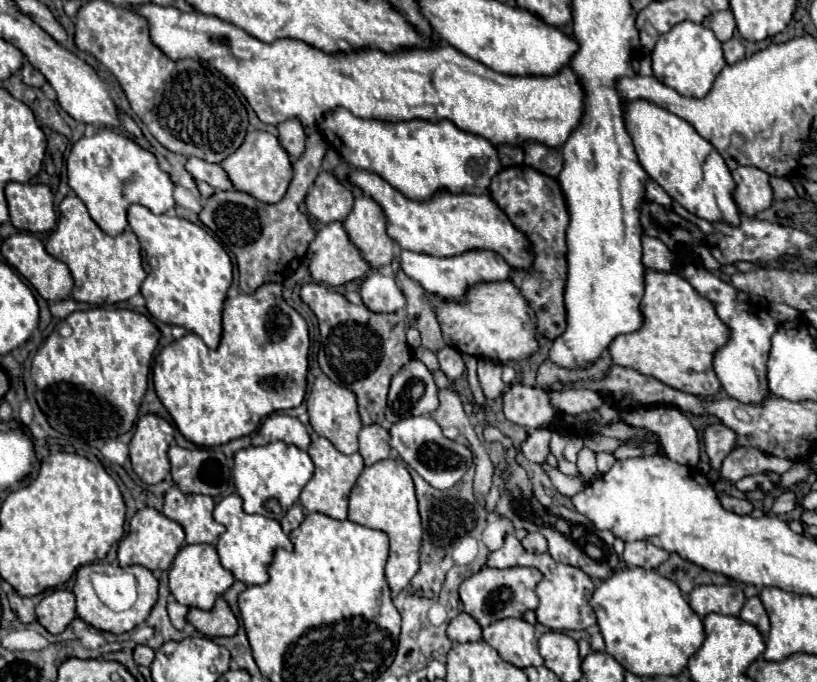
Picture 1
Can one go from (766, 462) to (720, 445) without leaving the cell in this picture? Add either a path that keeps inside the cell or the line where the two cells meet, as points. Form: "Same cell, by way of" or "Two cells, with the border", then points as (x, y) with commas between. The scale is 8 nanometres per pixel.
Two cells, with the border (720, 477), (719, 472), (722, 463), (724, 462), (724, 459), (737, 446)

